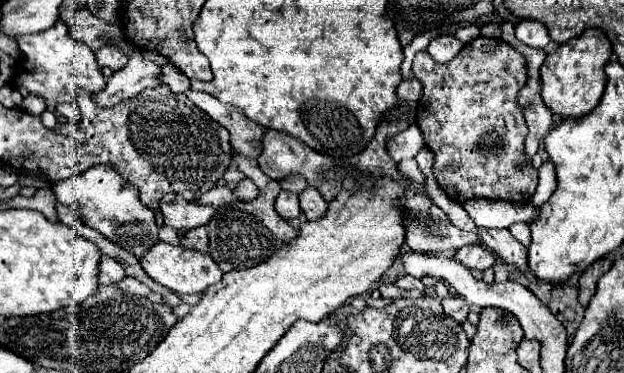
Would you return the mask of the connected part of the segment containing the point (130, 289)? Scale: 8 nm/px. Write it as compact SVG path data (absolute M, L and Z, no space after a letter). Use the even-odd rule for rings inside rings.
M125 277L123 281L119 281L119 287L131 295L141 295L141 297L147 297L151 293L151 289L135 277Z

